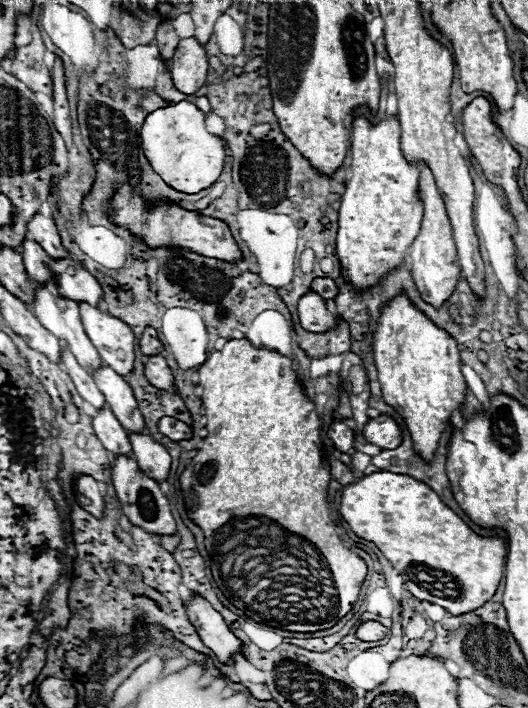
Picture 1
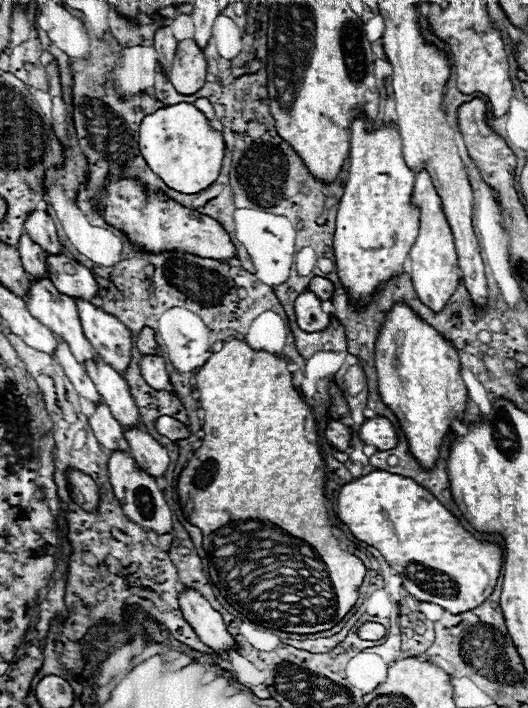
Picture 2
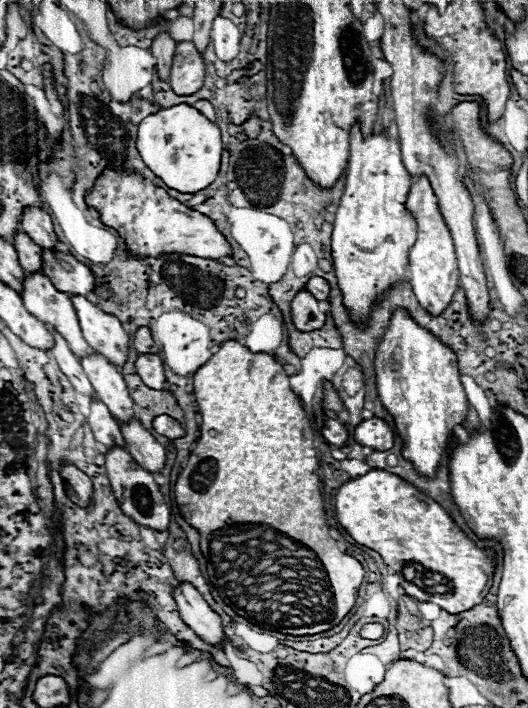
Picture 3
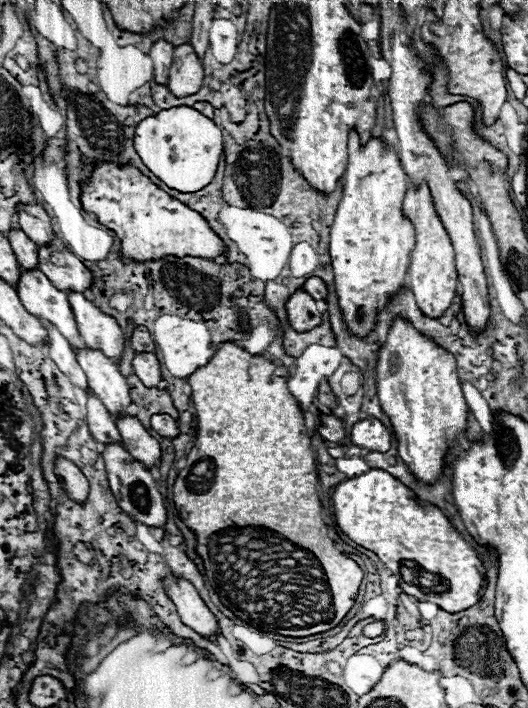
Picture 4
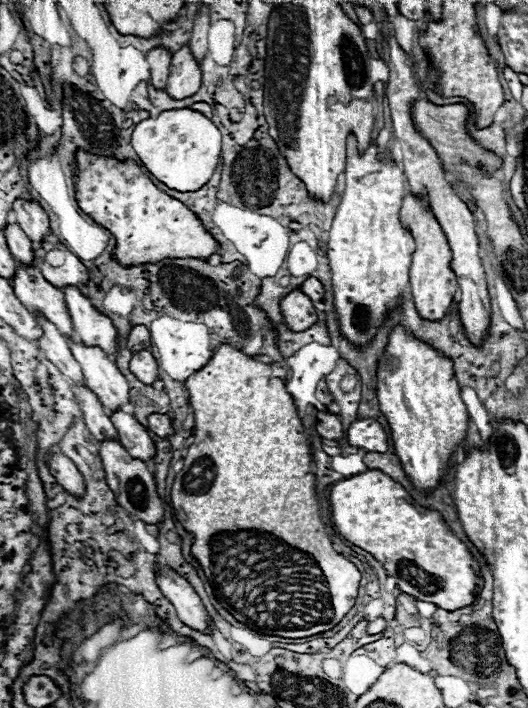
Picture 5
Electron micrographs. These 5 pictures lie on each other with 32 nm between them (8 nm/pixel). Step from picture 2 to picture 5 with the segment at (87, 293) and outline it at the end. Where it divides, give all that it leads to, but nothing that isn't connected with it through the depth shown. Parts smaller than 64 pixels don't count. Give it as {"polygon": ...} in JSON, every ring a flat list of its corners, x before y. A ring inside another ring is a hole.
{"polygon":[[70,252,66,254,64,266,50,266,48,262,40,262,38,268,44,274,44,278,48,278,48,282,52,282,56,288,66,288,66,286,80,288,88,284,88,278,90,278,88,268]]}

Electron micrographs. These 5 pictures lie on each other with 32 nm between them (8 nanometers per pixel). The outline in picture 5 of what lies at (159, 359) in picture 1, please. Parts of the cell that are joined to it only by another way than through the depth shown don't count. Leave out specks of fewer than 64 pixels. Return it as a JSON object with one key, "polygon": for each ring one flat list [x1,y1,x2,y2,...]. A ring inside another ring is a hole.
{"polygon":[[140,350,132,356,130,362,130,370,132,374,136,374,136,378,140,378,140,382,144,382,146,386,152,386,158,380,158,362,152,356,152,352,148,350]]}

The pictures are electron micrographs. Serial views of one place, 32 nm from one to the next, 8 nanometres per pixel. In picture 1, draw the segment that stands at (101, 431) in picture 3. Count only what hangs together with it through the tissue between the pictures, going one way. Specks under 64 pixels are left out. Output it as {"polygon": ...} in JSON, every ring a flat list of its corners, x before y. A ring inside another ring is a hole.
{"polygon":[[110,408,100,410,94,418,92,418,92,426,94,432,98,436,98,440,102,442,102,446,112,452,114,456,132,456,132,444,128,438,128,432,124,430,124,426,116,420,116,416,110,412]]}

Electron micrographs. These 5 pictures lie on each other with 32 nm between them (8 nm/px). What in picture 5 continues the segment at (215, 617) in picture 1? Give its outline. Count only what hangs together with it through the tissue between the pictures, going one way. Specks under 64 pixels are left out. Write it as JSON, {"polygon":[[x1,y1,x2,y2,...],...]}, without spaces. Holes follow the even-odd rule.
{"polygon":[[164,568,156,580,158,580,162,594,174,604,180,620,186,626,190,626,198,632,206,632,208,628,214,626,214,622,212,622,210,614,206,612,196,590,184,578,180,578,174,570]]}

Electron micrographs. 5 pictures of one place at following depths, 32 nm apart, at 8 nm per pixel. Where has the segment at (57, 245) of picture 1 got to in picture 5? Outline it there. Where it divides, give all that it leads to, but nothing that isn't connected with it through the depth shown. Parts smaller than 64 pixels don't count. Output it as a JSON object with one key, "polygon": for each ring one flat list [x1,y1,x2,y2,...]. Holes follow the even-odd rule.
{"polygon":[[16,200,12,210,14,210,18,226,28,234,28,238,34,244,40,244,44,240,44,236,52,234,50,232,50,220,38,202]]}

